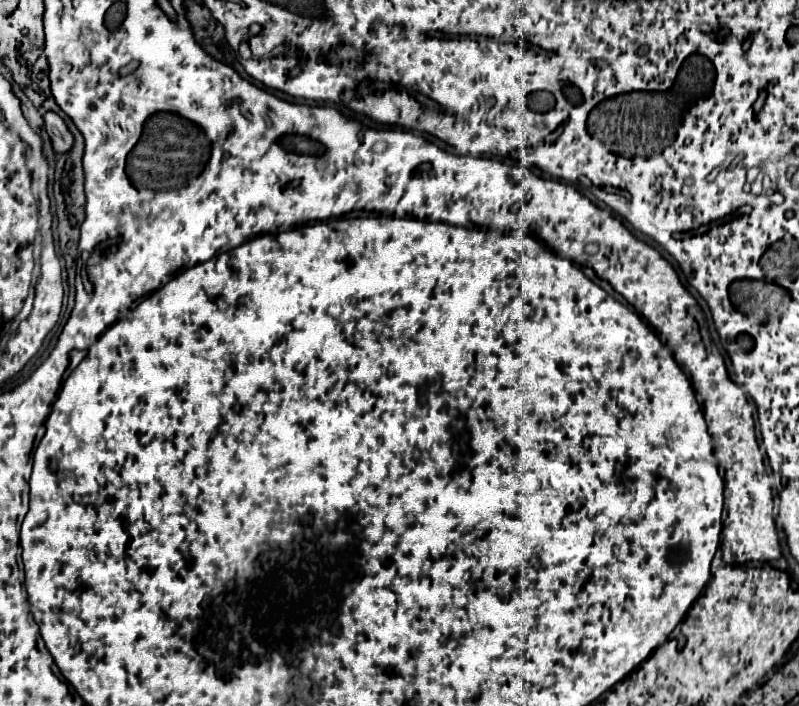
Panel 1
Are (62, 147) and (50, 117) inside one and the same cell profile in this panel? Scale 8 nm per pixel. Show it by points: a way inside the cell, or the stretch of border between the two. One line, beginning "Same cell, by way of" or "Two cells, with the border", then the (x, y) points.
Same cell, by way of (56, 132)

